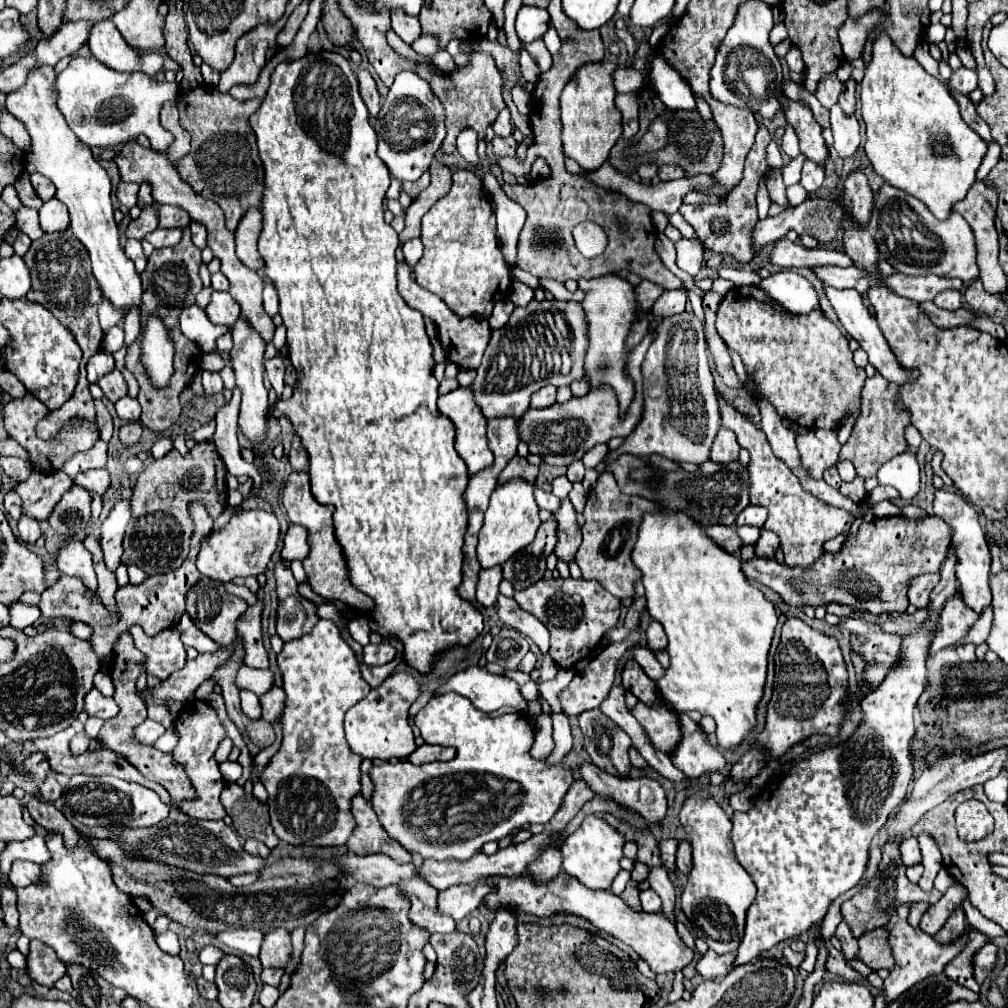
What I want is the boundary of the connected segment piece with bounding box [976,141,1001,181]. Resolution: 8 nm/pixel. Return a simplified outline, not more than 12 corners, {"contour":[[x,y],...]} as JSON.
{"contour":[[992,141],[976,172],[983,181],[1001,159],[1001,147]]}

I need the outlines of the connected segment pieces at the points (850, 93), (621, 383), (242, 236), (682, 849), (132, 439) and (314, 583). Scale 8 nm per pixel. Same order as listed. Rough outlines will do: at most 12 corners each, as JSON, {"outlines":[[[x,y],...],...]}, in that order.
{"outlines":[[[847,80],[839,98],[845,114],[855,112],[855,80]],[[609,274],[581,280],[589,320],[585,378],[633,400],[625,338],[633,286]],[[249,210],[235,230],[237,256],[263,268],[257,252],[263,214]],[[681,840],[677,850],[677,870],[689,874],[693,868],[691,844]],[[127,422],[119,430],[119,442],[127,448],[141,438],[141,424]],[[309,474],[283,488],[291,522],[307,528],[303,560],[313,592],[355,612],[373,600],[355,590],[333,534],[333,510],[321,506]]]}

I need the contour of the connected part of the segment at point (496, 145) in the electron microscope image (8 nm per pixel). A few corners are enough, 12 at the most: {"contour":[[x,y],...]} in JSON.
{"contour":[[495,136],[493,154],[497,158],[515,156],[519,146],[513,136]]}

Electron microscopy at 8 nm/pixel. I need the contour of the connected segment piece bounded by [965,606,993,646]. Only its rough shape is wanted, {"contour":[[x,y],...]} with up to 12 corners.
{"contour":[[989,606],[971,626],[969,642],[983,644],[991,632],[993,610]]}

